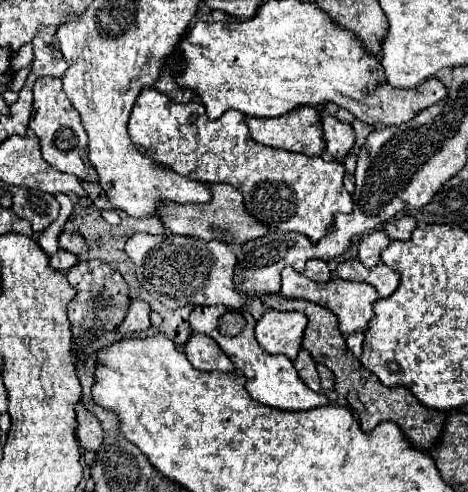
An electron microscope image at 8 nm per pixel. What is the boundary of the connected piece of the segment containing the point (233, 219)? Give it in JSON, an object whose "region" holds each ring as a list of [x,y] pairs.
{"region":[[[216,183],[216,185],[210,185],[210,191],[212,191],[212,199],[206,205],[166,205],[166,209],[158,213],[158,219],[174,235],[190,235],[190,237],[198,237],[206,241],[218,239],[230,245],[246,243],[250,239],[256,239],[268,233],[268,227],[264,227],[262,223],[258,225],[258,221],[254,221],[254,217],[246,211],[238,189],[226,183]]]}

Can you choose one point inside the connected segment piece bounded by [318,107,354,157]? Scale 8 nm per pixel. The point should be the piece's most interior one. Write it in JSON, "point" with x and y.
{"point":[339,137]}

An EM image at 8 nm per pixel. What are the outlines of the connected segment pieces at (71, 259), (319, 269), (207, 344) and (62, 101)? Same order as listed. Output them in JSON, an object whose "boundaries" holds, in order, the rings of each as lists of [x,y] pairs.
{"boundaries":[[[[58,249],[52,257],[50,257],[50,267],[58,269],[62,273],[66,273],[72,265],[78,263],[78,257],[74,253],[68,253],[66,249]]],[[[310,259],[306,263],[306,269],[304,269],[304,275],[308,275],[310,279],[314,281],[328,281],[330,279],[330,269],[324,261],[320,259]]],[[[192,333],[184,345],[184,353],[188,361],[200,371],[234,371],[234,365],[226,353],[222,353],[216,341],[206,335]]],[[[42,77],[34,83],[34,109],[32,109],[30,129],[40,139],[42,157],[56,167],[58,171],[72,173],[82,181],[88,181],[90,177],[90,165],[84,159],[84,151],[88,145],[88,137],[84,127],[80,125],[80,115],[68,101],[68,97],[62,91],[62,79],[56,77]]]]}

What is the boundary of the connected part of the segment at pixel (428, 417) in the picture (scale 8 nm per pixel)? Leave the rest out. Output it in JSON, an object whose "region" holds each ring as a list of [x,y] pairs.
{"region":[[[270,295],[264,299],[264,305],[276,311],[302,311],[308,317],[308,327],[304,331],[304,343],[302,347],[312,355],[312,359],[316,363],[322,363],[326,367],[330,367],[330,371],[336,377],[336,393],[346,397],[348,405],[352,411],[356,411],[358,415],[358,423],[362,427],[364,433],[370,433],[376,425],[384,423],[384,421],[392,421],[400,427],[400,431],[404,433],[404,437],[408,439],[408,443],[418,449],[418,451],[430,451],[430,447],[436,447],[436,443],[440,441],[444,423],[446,423],[446,413],[436,411],[436,409],[428,409],[424,407],[406,387],[384,387],[380,383],[380,379],[370,373],[346,347],[344,337],[338,329],[338,319],[332,311],[310,303],[310,301],[302,301],[302,299],[282,299],[282,295]]]}

